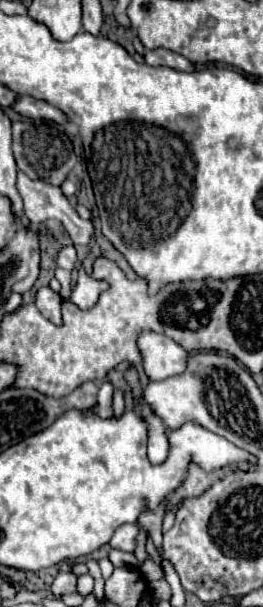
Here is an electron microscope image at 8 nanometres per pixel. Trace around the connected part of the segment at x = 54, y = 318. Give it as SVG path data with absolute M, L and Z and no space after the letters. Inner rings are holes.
M41 288L41 290L37 292L35 306L41 310L41 314L43 314L49 322L61 326L61 324L63 324L63 320L61 320L61 302L63 302L63 300L61 300L61 296L59 296L57 292L53 292L51 288Z

